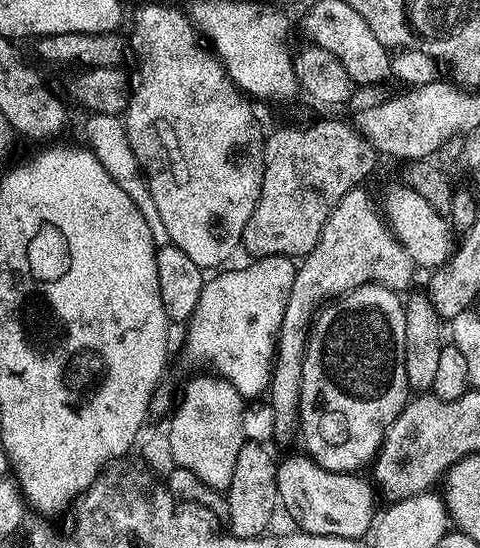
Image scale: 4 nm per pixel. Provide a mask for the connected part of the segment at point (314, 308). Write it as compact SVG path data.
M358 186L343 194L339 206L331 210L323 230L319 234L319 242L296 265L291 282L291 294L287 298L287 306L283 310L283 322L279 326L277 335L277 354L273 358L273 373L269 379L267 401L273 411L273 436L281 444L289 444L299 436L301 422L301 383L303 382L303 358L309 345L309 334L313 331L313 321L317 313L330 302L348 296L356 288L364 288L367 284L378 284L380 288L390 288L398 294L410 291L409 283L413 280L415 265L410 256L403 250L403 246L394 238L382 215L373 206L372 200L365 193L364 187Z

